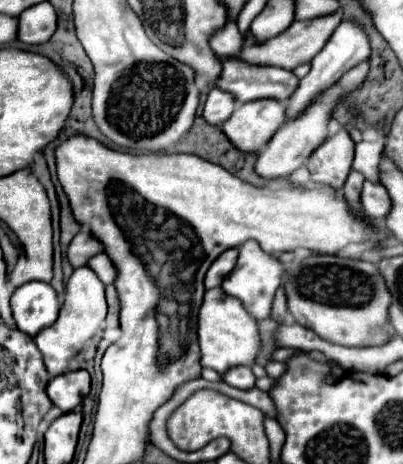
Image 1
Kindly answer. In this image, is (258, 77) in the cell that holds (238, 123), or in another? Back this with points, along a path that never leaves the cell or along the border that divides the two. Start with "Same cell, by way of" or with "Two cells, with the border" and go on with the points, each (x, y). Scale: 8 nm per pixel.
Two cells, with the border (238, 104), (244, 104), (250, 102), (251, 100), (260, 100), (265, 98), (274, 98), (275, 100), (278, 100), (280, 103), (285, 104)

